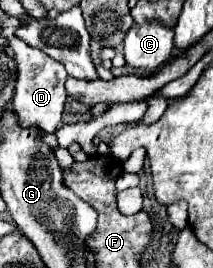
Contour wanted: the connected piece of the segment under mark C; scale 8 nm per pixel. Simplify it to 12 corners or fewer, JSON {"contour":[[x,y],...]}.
{"contour":[[133,24],[123,42],[129,66],[161,68],[173,52],[173,28]]}

